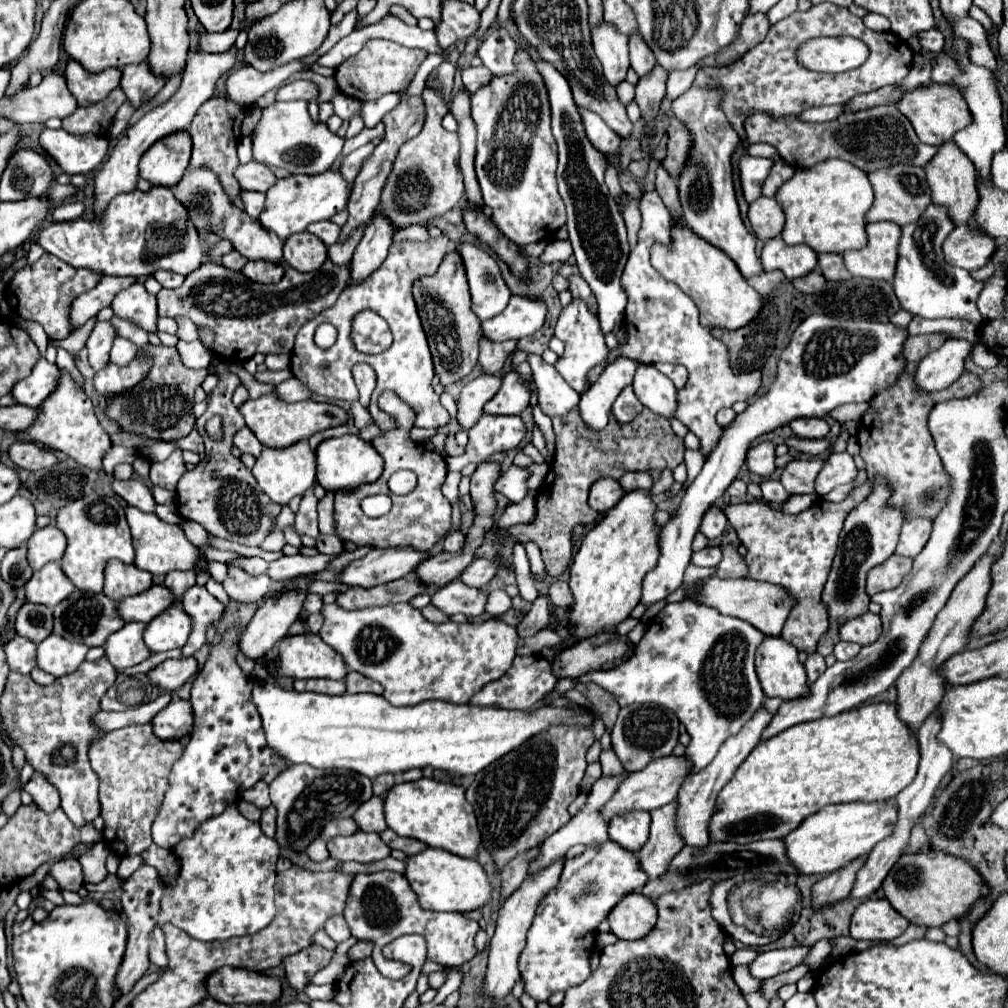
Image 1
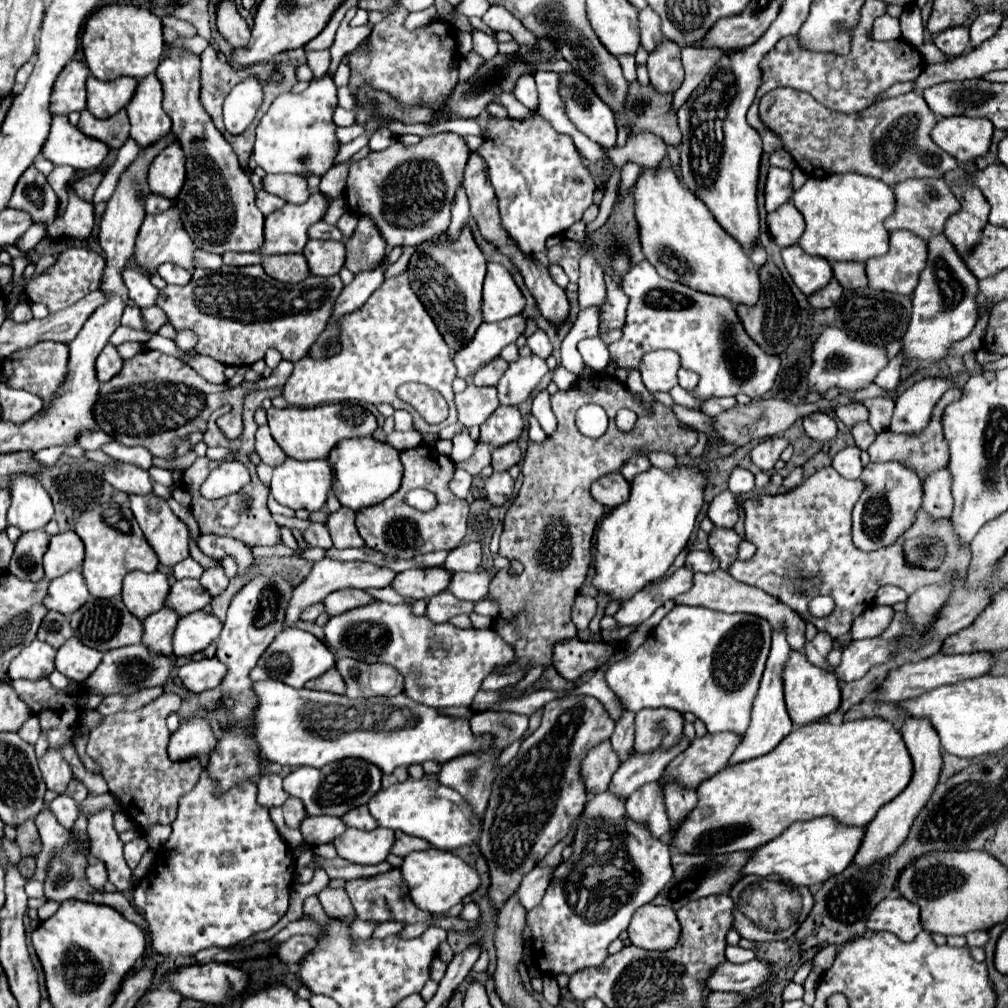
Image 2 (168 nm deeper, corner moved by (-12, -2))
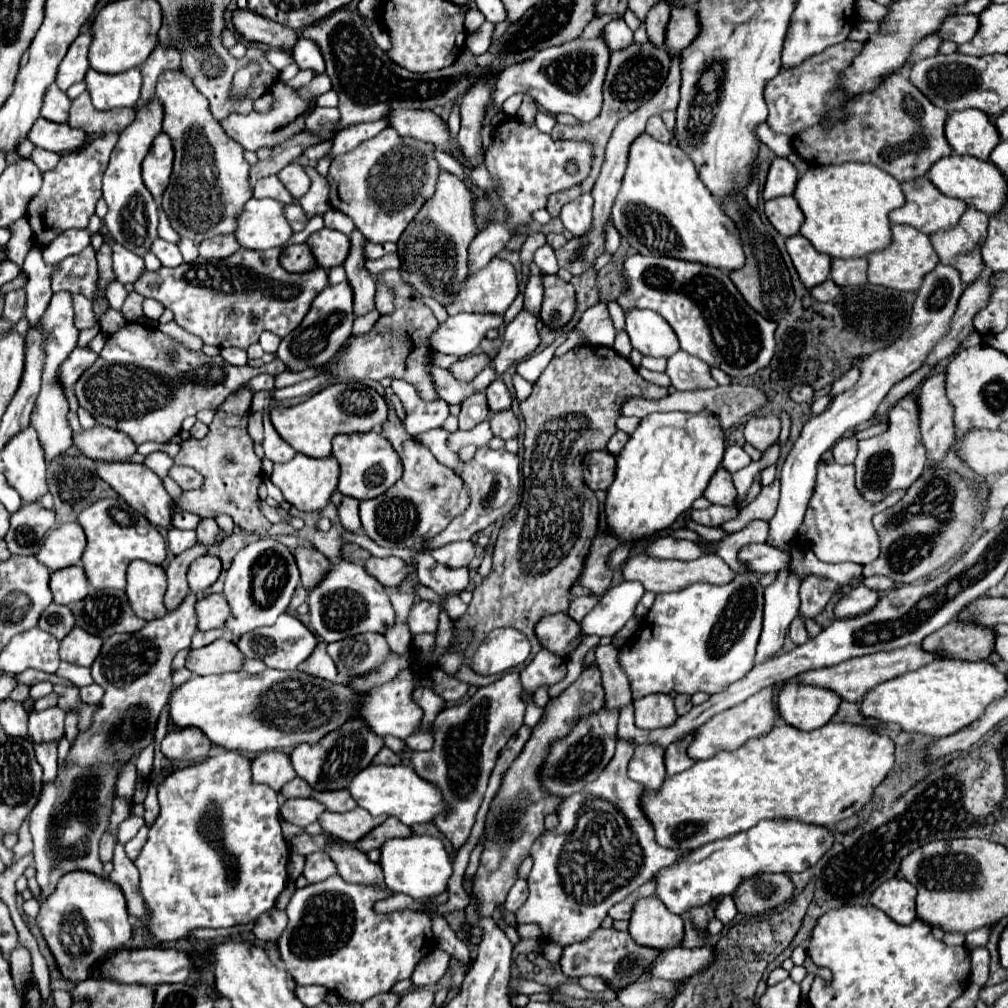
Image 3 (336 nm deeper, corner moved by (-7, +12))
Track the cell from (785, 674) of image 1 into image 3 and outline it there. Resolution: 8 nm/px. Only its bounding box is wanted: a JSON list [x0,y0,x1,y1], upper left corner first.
[777,684,839,730]

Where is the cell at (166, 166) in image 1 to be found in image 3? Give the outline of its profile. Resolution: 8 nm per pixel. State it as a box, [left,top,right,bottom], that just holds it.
[143,132,173,198]

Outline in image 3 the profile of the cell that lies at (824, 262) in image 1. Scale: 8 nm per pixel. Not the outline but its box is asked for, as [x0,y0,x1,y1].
[831,258,867,286]

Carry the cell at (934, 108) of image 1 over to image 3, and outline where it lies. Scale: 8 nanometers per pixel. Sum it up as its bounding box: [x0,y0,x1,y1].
[945,110,1001,160]

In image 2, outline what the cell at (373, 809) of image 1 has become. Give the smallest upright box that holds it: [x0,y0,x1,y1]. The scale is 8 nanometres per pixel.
[342,806,378,830]

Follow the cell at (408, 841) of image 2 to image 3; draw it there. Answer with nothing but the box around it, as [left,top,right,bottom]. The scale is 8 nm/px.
[355,816,411,854]

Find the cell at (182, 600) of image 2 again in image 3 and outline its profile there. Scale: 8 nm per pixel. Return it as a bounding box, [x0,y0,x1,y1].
[187,556,223,592]

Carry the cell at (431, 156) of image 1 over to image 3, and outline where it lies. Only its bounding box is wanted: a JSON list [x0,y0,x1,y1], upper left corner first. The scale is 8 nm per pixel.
[327,128,439,242]

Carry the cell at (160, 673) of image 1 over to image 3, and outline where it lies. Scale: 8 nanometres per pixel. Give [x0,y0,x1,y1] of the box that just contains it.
[185,638,245,676]

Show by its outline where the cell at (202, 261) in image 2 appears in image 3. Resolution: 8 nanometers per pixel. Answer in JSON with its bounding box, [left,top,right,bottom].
[179,240,197,262]

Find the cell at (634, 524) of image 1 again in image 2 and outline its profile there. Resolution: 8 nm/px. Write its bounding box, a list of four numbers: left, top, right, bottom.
[592,466,706,604]

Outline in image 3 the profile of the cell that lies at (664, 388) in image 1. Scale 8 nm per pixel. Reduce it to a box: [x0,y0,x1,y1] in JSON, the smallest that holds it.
[625,310,679,358]

